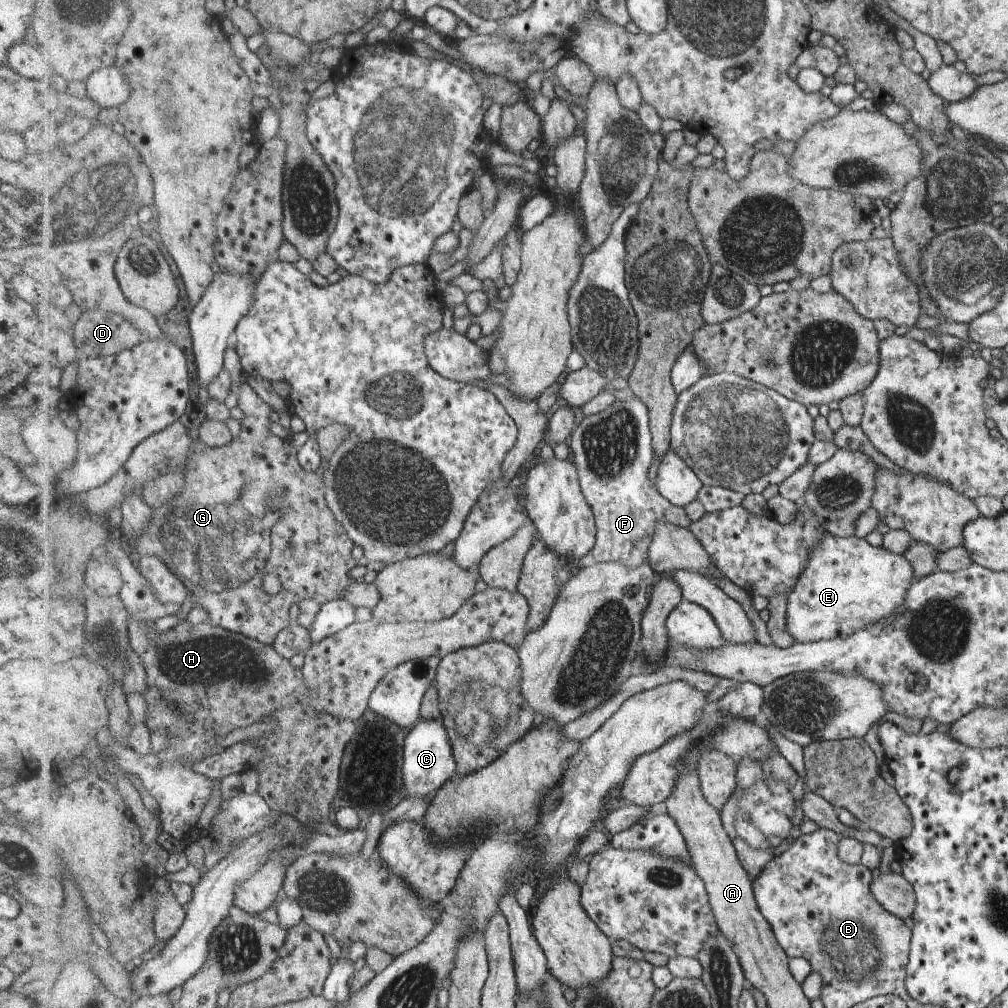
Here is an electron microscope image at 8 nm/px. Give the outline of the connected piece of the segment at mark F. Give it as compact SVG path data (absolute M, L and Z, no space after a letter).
M640 399L617 401L596 415L587 415L578 424L570 442L574 463L580 472L580 485L588 497L596 516L598 533L592 554L597 562L621 562L631 569L642 567L649 560L649 548L655 538L655 530L661 520L686 529L693 521L686 507L680 507L667 500L658 487L649 480L649 468L653 464L653 432L649 424L649 410Z

